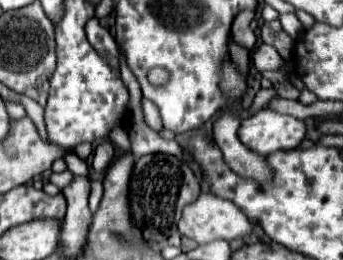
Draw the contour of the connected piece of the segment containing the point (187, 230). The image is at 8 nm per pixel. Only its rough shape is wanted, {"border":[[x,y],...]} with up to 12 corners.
{"border":[[203,190],[179,232],[197,244],[253,234],[229,200]]}

